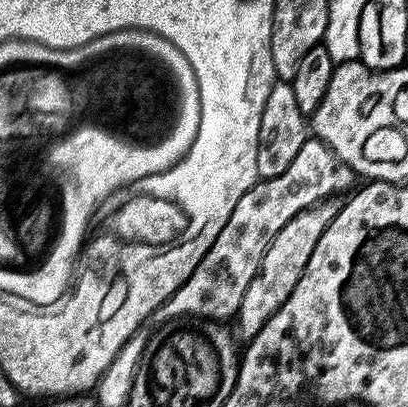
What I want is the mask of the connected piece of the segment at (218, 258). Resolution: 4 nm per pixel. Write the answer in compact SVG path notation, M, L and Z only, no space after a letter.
M305 140L303 147L299 147L299 155L295 155L291 167L287 167L283 175L258 180L243 195L243 199L235 203L231 219L227 219L223 231L219 231L215 243L207 255L203 255L199 267L195 267L192 275L161 304L160 316L177 317L173 319L232 318L276 233L292 225L301 213L329 199L332 193L341 193L349 188L352 190L353 181L353 169L343 159L339 159L335 151L328 149L322 141Z

